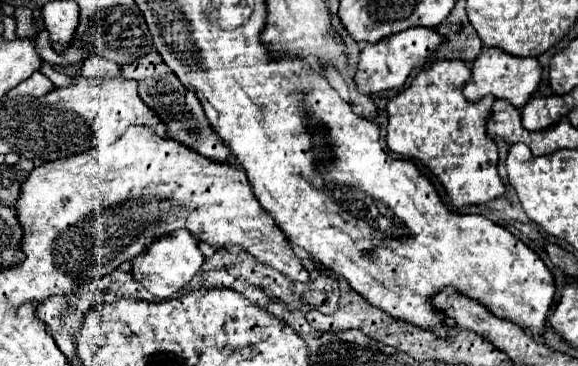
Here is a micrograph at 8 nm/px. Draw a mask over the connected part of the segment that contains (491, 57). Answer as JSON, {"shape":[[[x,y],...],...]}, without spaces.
{"shape":[[[484,47],[484,53],[476,57],[472,67],[472,79],[464,87],[464,97],[470,103],[480,101],[484,95],[494,95],[496,99],[504,99],[512,103],[516,109],[522,109],[532,93],[538,89],[542,79],[542,65],[534,57],[512,57],[500,49]]]}

